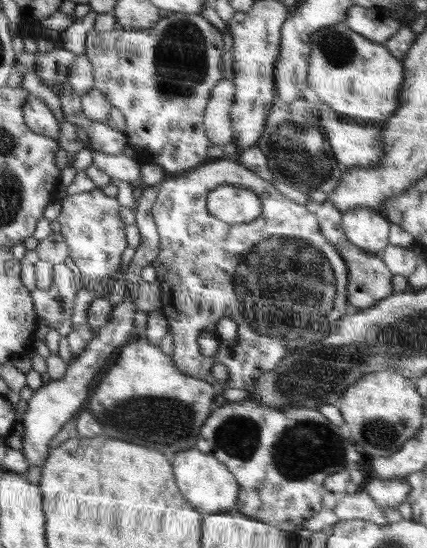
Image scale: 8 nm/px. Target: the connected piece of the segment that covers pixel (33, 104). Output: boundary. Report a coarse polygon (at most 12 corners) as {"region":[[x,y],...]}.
{"region":[[30,94],[21,105],[26,127],[54,140],[58,122],[44,100]]}

